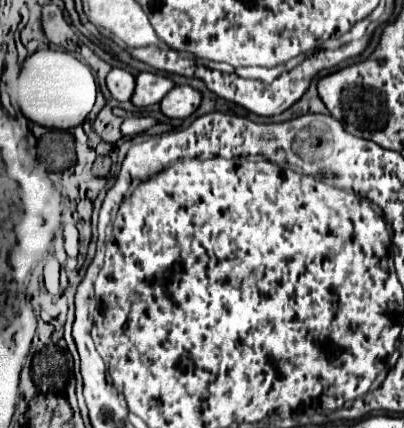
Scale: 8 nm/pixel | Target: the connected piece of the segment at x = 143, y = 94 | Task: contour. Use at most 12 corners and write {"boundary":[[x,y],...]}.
{"boundary":[[141,72],[131,102],[157,104],[175,82],[159,72]]}

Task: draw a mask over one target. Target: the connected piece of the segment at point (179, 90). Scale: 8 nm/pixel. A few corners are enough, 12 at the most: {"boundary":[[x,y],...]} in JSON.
{"boundary":[[175,86],[163,100],[169,118],[187,118],[201,104],[201,92]]}

